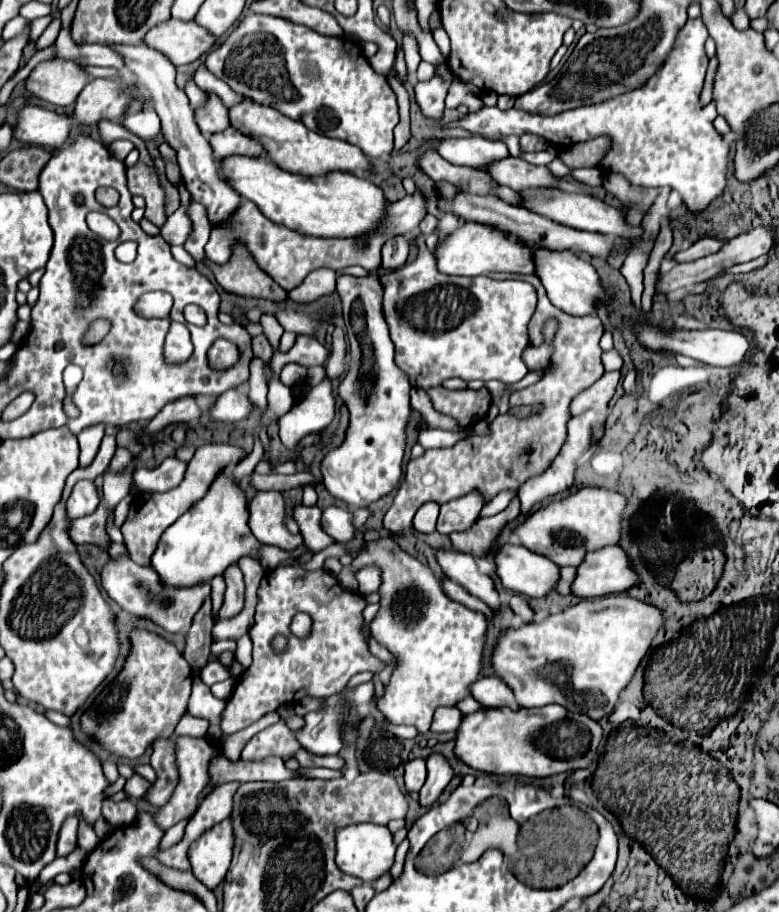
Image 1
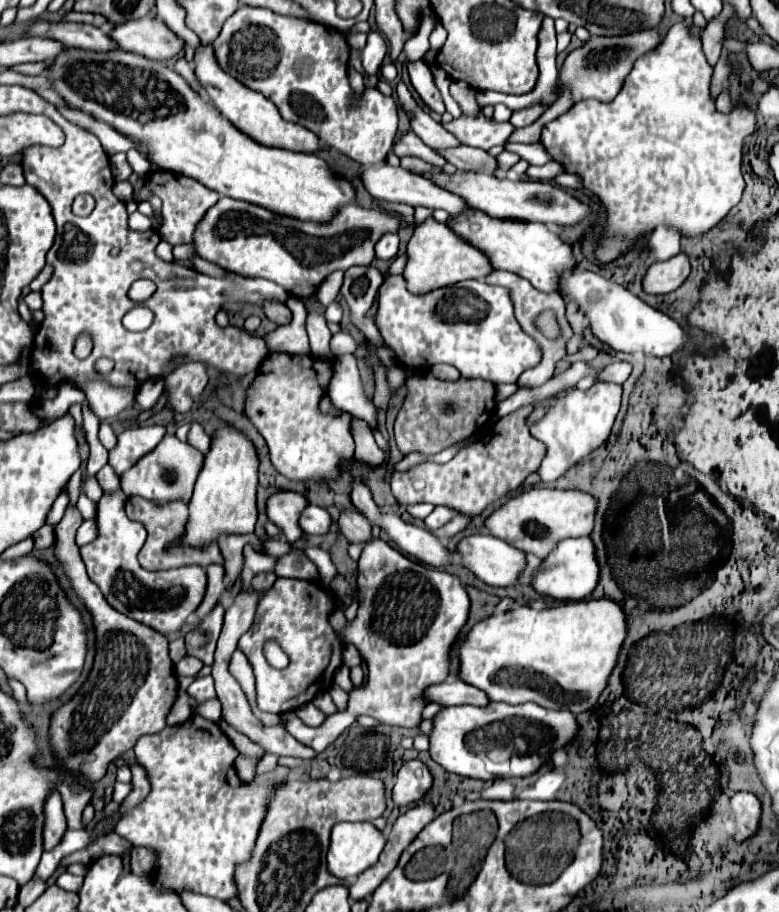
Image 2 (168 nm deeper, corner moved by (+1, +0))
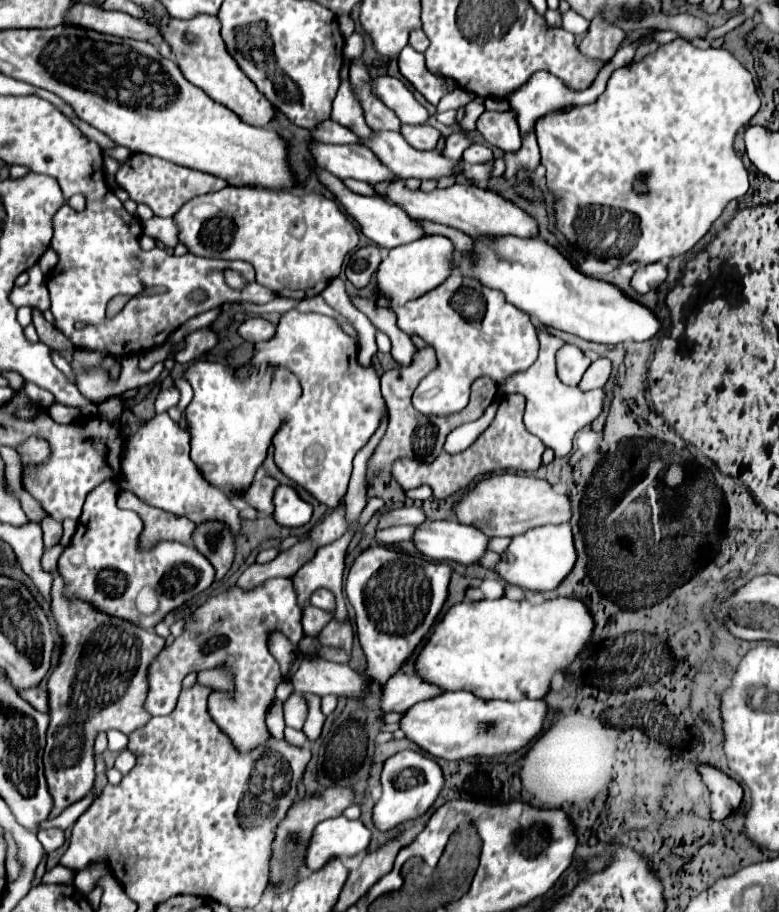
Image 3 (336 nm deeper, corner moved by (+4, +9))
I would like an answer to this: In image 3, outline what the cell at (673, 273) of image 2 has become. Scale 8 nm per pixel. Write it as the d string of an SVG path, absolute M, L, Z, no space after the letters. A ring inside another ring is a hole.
M659 262L659 264L645 264L645 266L639 266L635 276L631 278L631 286L639 292L639 294L645 294L649 290L655 290L659 288L667 278L667 264Z

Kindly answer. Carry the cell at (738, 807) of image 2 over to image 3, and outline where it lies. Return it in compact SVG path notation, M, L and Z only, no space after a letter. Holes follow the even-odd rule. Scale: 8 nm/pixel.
M701 766L699 772L703 782L711 790L711 818L721 822L739 808L743 800L743 788L739 782L711 766Z

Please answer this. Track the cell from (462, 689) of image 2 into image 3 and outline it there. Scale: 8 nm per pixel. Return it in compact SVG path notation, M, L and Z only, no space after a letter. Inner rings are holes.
M397 674L383 688L383 710L385 712L407 712L413 704L443 694L443 690L419 674Z

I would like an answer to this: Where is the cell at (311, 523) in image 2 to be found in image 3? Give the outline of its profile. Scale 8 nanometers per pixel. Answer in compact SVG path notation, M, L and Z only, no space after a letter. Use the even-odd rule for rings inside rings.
M281 484L275 492L275 520L281 526L287 528L297 528L305 526L311 520L313 506L299 498L295 488Z

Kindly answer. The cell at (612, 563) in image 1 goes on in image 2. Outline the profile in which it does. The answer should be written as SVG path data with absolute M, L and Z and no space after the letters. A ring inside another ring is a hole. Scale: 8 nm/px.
M588 537L560 541L554 547L554 553L548 553L542 559L542 563L540 563L538 571L534 571L532 583L530 583L530 587L538 595L552 597L558 601L578 601L578 599L586 597L588 593L592 593L596 585L598 585L598 563L596 563L596 555L594 555L594 545Z

